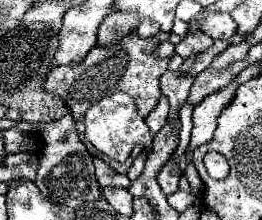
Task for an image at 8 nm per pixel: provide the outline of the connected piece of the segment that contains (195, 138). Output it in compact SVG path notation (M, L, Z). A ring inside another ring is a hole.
M220 89L212 95L208 95L202 103L198 103L194 107L192 113L192 139L190 139L190 149L194 149L196 145L204 145L212 139L212 133L216 131L216 119L220 115L220 111L230 103L232 99L226 99L226 89Z

